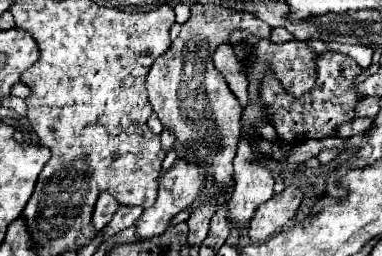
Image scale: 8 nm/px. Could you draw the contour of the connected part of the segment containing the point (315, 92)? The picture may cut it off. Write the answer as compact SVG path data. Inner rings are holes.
M328 51L318 57L318 79L316 85L302 95L300 99L290 99L288 93L280 87L280 83L274 77L266 77L262 81L262 101L270 107L272 119L270 123L274 125L278 139L288 141L288 143L298 143L304 139L322 139L334 133L334 129L344 123L354 119L354 105L360 99L360 95L354 91L352 79L362 73L362 67L348 55Z

